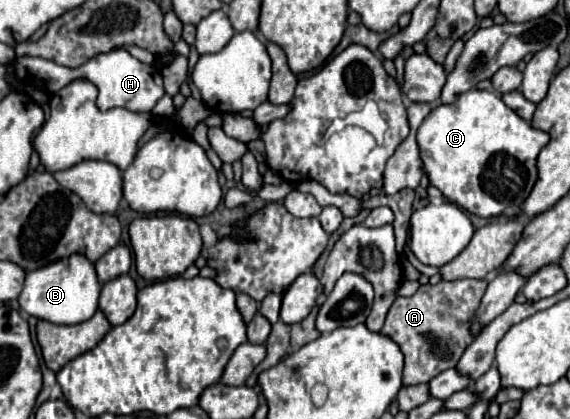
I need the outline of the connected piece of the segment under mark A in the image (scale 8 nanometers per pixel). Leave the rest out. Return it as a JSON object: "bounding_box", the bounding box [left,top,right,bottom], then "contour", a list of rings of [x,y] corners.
{"bounding_box":[381,279,487,385],"contour":[[[457,279],[441,281],[437,285],[421,285],[411,297],[397,297],[387,313],[381,333],[399,343],[405,355],[403,385],[429,383],[445,369],[453,369],[463,351],[473,343],[471,331],[477,307],[487,289],[487,279]]]}

